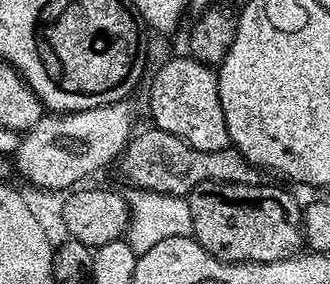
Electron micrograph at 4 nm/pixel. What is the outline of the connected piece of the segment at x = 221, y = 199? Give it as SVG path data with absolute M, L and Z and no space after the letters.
M207 181L195 185L187 200L191 211L192 238L203 249L207 249L216 259L225 263L270 263L289 259L302 250L305 241L303 207L289 191L281 187L264 187L264 182L220 183Z

